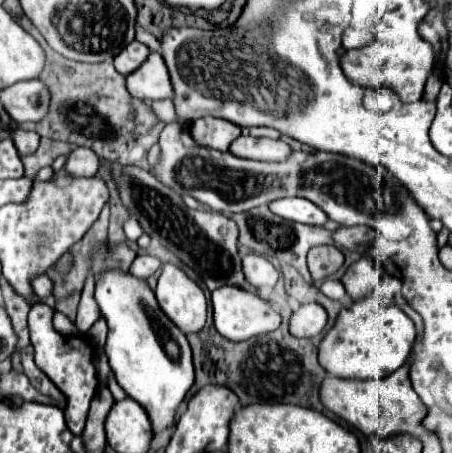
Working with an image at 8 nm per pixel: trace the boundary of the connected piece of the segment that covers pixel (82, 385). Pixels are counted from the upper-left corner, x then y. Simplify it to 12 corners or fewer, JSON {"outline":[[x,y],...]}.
{"outline":[[34,303],[34,361],[68,399],[66,425],[86,427],[98,389],[86,337],[62,337]]}

